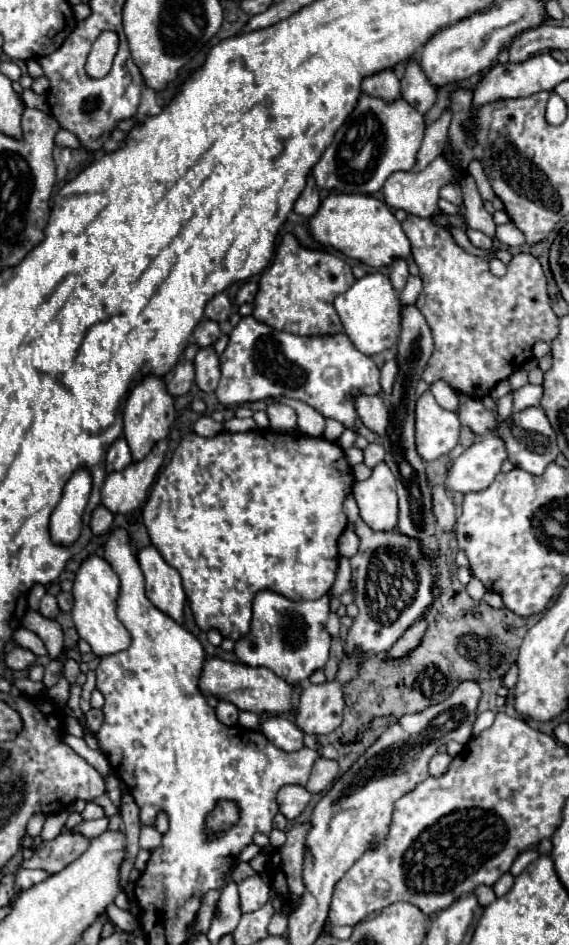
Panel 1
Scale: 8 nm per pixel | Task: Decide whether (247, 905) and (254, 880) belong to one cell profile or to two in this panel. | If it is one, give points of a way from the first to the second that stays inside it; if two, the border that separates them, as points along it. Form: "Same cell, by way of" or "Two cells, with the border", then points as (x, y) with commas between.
Same cell, by way of (256, 893)

